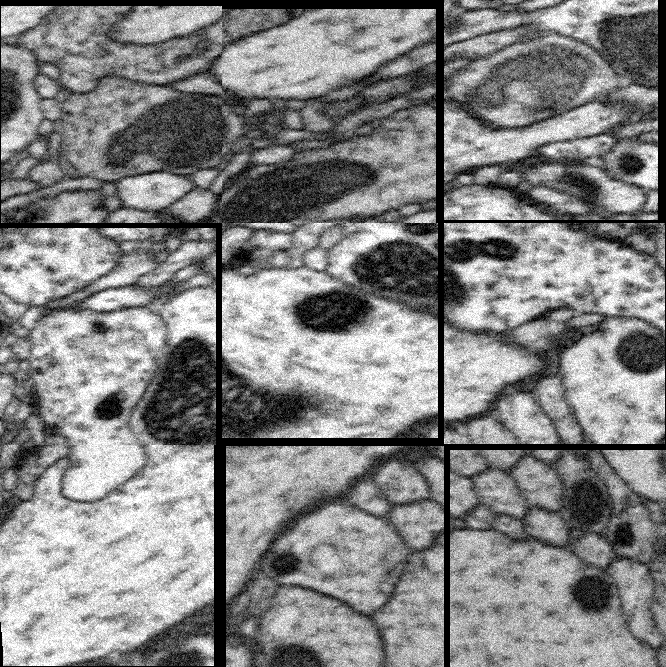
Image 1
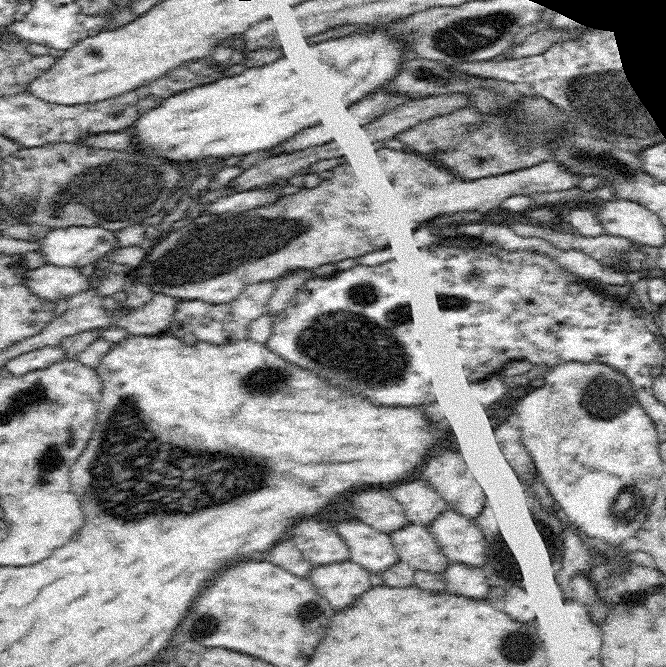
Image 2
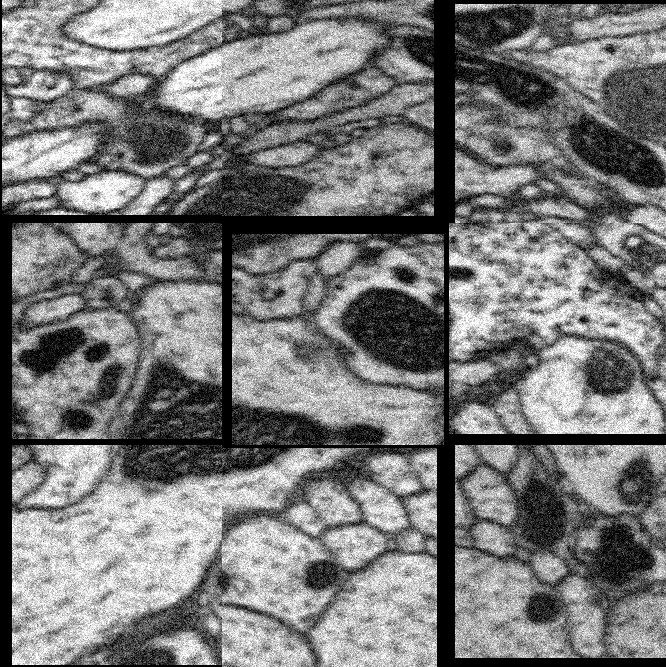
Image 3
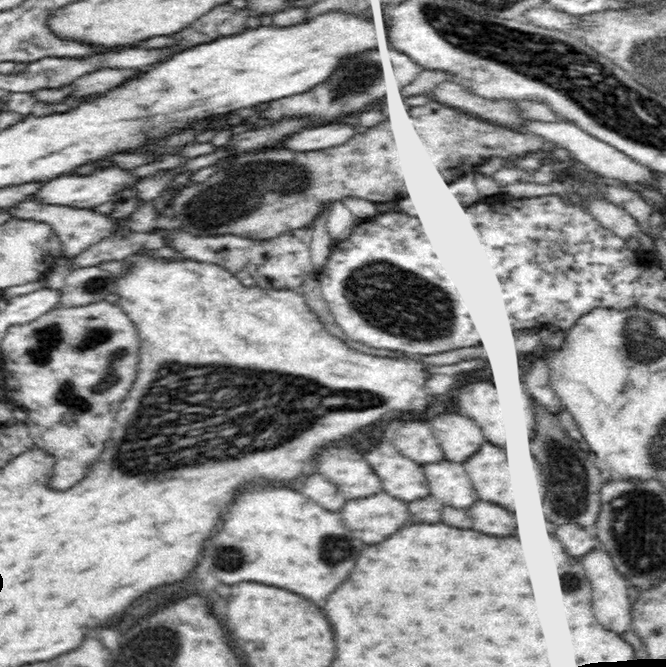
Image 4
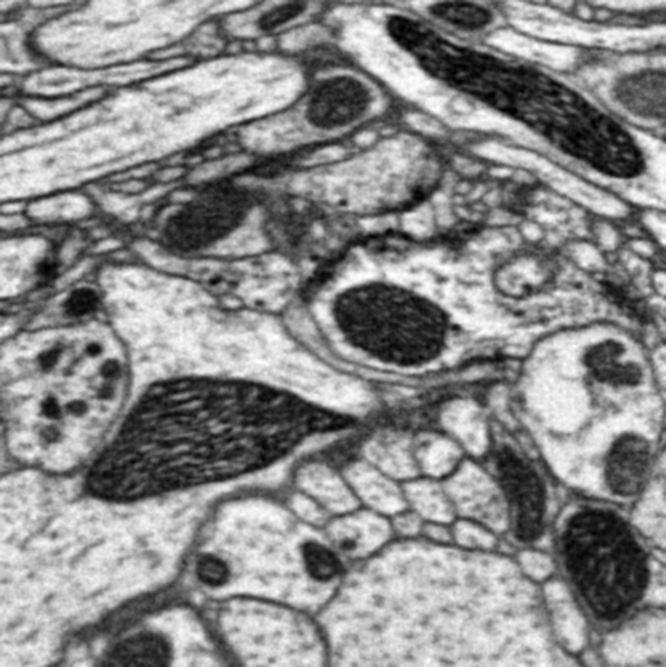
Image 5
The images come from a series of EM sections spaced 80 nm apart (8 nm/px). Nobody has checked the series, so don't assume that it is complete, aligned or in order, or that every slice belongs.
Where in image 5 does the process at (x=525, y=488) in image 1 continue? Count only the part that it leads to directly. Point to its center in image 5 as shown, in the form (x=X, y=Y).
(x=479, y=498)

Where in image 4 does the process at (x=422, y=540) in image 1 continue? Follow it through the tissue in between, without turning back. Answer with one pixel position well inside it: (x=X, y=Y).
(x=375, y=519)

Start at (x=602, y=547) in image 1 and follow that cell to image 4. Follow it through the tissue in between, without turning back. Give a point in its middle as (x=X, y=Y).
(x=575, y=540)

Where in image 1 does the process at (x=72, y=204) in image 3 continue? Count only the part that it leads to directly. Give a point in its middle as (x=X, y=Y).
(x=154, y=192)

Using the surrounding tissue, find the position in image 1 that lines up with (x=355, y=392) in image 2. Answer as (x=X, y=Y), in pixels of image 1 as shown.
(x=416, y=319)

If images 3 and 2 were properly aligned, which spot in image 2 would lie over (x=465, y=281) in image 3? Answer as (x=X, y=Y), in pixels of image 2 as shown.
(x=452, y=308)

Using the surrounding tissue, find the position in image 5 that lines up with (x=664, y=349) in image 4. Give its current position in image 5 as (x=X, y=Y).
(x=627, y=381)

